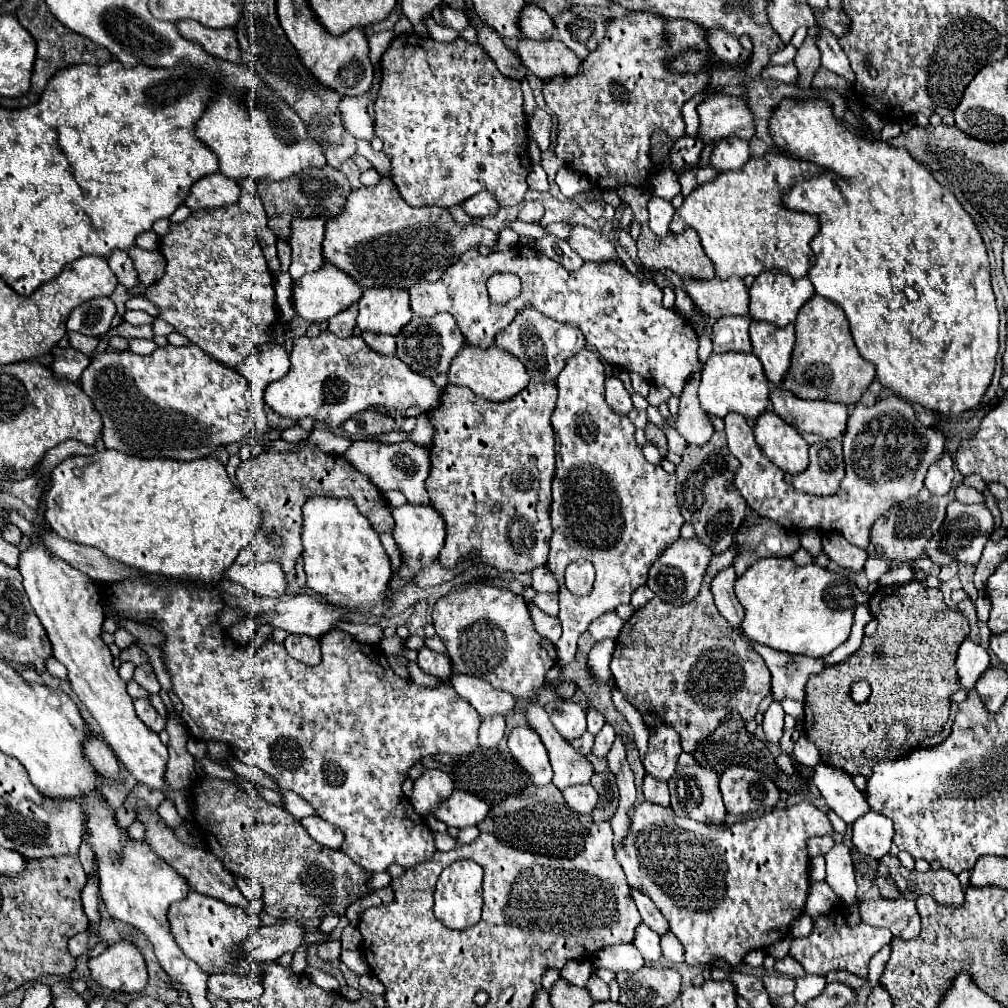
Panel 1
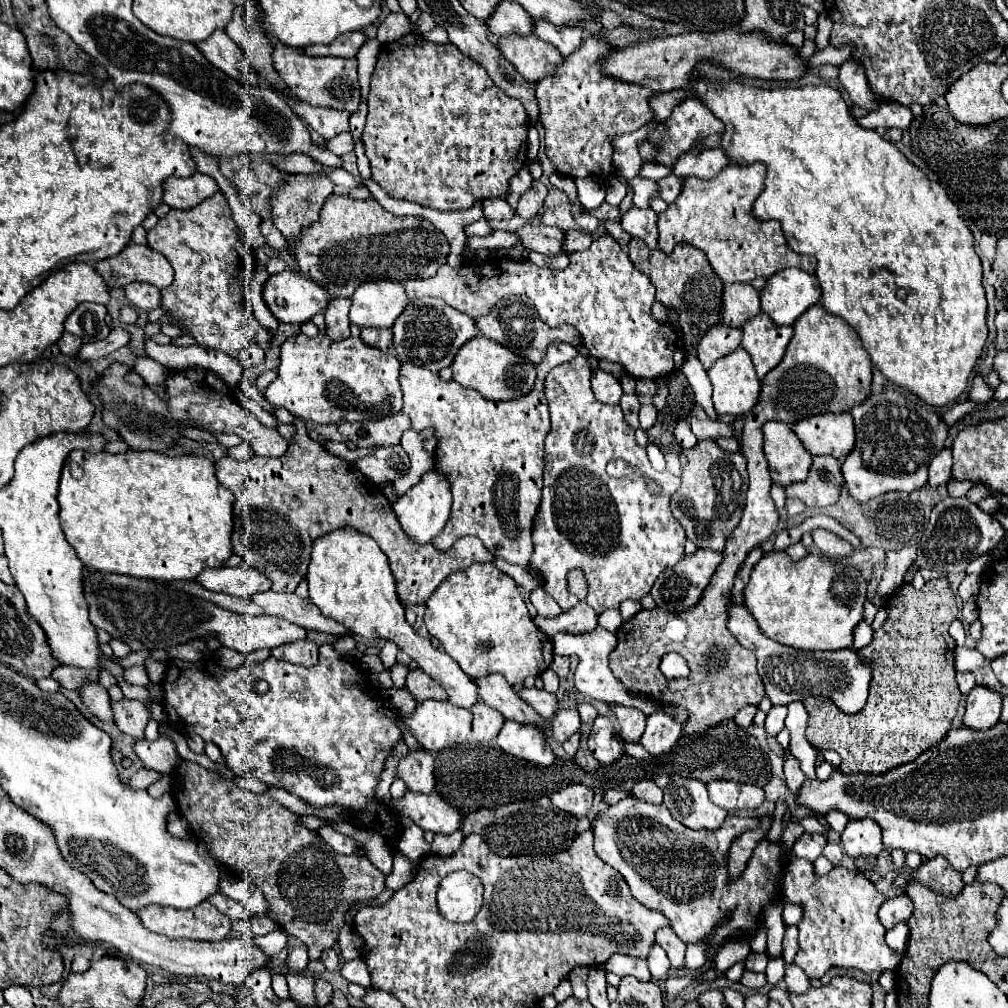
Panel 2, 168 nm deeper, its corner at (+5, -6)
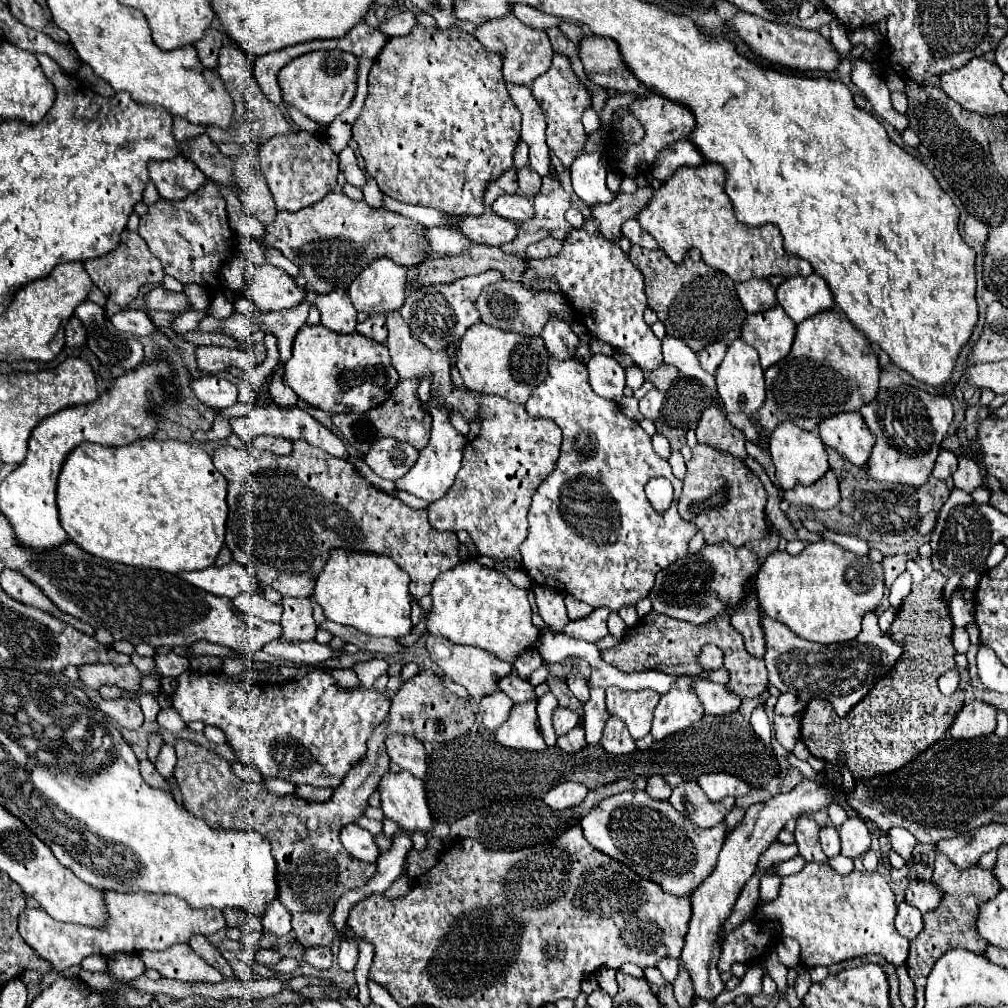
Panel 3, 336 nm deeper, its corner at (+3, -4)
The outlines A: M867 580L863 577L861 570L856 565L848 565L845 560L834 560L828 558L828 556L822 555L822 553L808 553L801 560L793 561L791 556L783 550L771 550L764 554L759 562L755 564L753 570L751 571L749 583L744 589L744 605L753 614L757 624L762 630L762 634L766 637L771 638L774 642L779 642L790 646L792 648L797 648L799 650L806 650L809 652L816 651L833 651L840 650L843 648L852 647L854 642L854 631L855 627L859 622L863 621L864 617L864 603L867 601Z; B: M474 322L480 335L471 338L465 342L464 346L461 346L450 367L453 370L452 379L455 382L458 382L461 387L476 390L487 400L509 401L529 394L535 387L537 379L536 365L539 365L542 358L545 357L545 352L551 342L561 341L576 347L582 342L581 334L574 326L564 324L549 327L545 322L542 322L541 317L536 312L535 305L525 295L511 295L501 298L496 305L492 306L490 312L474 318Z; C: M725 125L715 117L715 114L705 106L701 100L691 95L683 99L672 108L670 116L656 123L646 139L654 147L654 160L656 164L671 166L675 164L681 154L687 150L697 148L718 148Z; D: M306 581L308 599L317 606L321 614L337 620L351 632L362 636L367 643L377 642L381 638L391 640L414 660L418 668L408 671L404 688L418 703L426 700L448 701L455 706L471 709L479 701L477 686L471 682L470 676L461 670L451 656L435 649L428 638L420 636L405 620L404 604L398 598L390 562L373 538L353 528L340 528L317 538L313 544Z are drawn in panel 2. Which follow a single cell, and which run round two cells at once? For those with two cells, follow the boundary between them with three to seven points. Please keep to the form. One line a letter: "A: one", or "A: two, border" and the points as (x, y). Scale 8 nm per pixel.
A: one
B: two, border (480, 335), (495, 339), (535, 365)
C: one
D: two, border (418, 667), (439, 684), (447, 694), (448, 700)

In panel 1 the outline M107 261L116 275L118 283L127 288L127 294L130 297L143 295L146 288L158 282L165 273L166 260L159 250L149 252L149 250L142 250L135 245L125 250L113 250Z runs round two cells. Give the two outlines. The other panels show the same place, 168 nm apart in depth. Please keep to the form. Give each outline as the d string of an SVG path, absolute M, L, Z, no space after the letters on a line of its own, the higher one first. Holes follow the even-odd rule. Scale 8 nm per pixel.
M135 245L126 249L126 252L130 254L138 272L138 285L127 289L127 294L130 297L143 295L148 286L155 284L164 276L166 260L159 250L149 252Z
M115 249L111 252L108 265L117 277L118 283L127 289L132 289L138 285L138 272L134 267L130 254L125 250Z

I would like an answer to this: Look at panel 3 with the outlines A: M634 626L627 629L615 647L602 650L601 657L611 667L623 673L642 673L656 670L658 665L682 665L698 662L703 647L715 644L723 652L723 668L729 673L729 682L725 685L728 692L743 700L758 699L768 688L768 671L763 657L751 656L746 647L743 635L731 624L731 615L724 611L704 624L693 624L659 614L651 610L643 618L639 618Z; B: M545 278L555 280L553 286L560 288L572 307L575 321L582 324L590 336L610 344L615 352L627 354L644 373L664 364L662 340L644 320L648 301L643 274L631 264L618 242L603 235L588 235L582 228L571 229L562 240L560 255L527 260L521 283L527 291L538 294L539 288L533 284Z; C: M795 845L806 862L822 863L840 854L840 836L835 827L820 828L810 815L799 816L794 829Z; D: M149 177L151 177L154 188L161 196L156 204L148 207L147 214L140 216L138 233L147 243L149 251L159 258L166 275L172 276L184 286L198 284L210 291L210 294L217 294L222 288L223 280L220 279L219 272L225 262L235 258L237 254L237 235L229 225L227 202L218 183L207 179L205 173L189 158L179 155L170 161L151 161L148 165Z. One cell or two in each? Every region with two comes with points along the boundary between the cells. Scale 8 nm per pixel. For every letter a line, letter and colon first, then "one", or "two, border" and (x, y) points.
A: one
B: one
C: two, border (820, 828), (818, 832), (820, 847), (828, 856)
D: two, border (208, 181), (184, 199), (170, 200), (161, 198)

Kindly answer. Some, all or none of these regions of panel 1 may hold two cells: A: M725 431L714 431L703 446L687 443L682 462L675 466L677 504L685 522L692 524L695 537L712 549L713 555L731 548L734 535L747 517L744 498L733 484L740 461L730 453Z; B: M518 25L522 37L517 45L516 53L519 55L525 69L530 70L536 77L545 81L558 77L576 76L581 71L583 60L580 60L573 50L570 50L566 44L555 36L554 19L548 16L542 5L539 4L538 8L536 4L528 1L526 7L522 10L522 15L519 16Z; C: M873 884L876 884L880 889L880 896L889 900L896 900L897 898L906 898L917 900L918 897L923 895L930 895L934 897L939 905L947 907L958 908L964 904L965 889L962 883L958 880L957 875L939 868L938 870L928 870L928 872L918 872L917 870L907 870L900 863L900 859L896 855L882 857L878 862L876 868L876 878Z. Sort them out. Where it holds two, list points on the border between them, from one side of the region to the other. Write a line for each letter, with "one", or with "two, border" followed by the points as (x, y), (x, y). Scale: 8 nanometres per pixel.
A: one
B: two, border (554, 36), (544, 40), (522, 37)
C: one

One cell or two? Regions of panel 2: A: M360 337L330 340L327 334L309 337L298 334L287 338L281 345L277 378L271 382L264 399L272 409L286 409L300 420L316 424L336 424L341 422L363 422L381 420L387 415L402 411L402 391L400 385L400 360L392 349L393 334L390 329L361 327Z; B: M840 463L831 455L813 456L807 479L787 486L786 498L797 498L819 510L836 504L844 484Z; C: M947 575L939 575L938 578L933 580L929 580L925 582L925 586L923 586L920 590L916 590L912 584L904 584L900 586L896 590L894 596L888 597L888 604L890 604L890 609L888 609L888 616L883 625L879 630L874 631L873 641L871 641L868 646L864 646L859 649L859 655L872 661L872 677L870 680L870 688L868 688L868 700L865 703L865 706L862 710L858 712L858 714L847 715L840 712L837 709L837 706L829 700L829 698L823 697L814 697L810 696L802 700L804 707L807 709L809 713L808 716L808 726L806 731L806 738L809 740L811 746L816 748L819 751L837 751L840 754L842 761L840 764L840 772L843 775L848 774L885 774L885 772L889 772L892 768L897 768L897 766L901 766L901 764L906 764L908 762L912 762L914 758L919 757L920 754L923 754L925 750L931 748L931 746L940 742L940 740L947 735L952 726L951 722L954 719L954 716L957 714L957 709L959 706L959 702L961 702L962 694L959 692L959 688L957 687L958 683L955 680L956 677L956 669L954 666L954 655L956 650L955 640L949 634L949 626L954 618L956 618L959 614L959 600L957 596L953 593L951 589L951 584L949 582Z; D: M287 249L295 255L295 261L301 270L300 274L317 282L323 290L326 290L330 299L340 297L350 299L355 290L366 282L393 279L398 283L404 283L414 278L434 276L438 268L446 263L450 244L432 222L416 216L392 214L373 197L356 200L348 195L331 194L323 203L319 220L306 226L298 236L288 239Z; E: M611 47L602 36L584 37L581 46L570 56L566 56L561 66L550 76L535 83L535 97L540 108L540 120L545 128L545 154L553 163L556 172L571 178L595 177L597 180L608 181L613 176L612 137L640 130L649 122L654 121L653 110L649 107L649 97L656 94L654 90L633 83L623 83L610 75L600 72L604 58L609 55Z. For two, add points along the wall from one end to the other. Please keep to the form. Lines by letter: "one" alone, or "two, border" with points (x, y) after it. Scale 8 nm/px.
A: two, border (359, 337), (367, 344), (379, 349), (386, 350), (390, 348)
B: one
C: one
D: one
E: one

